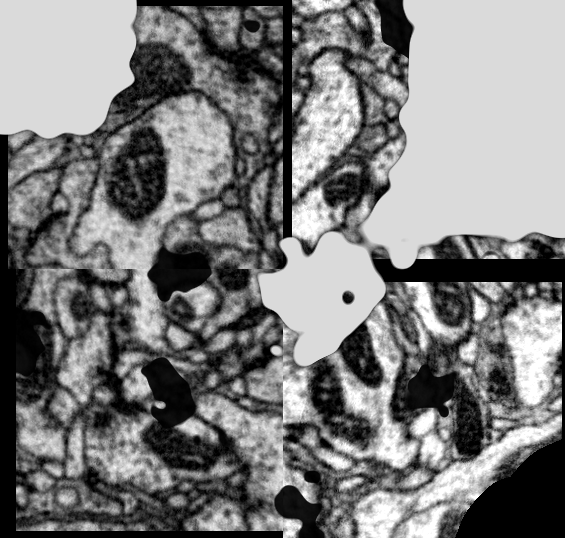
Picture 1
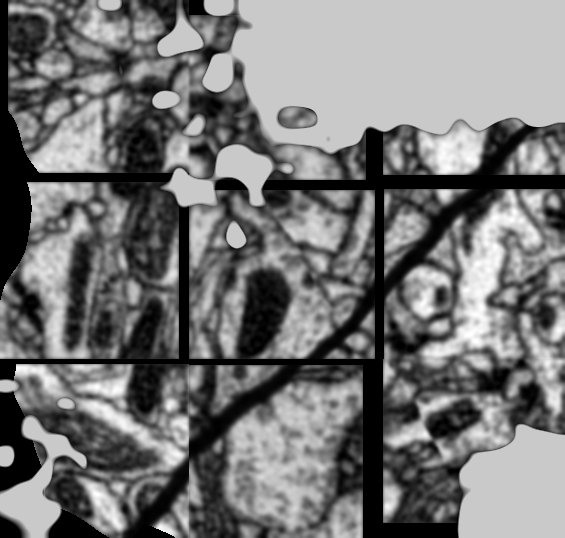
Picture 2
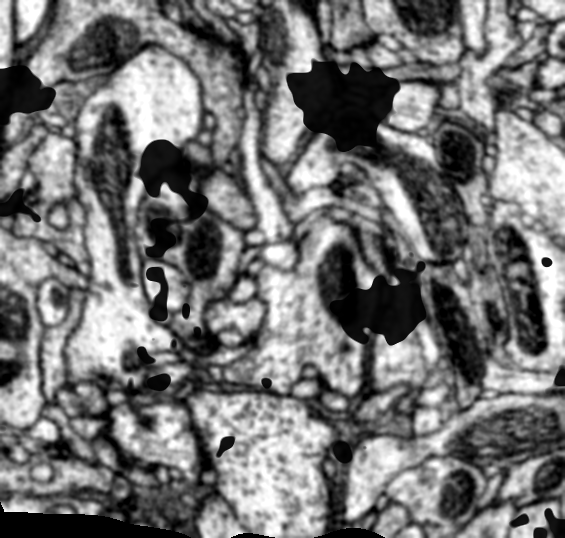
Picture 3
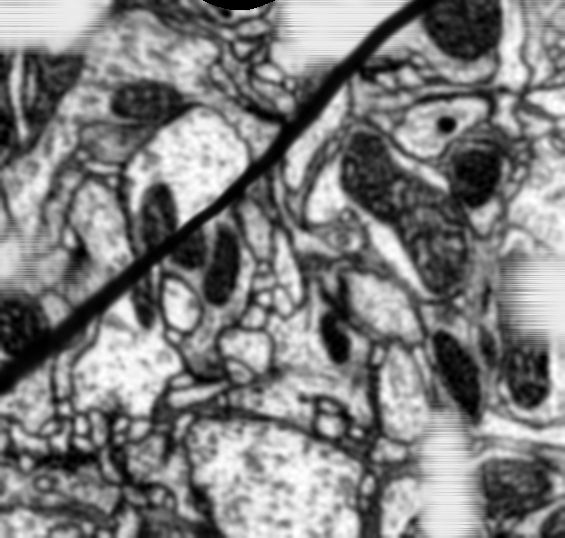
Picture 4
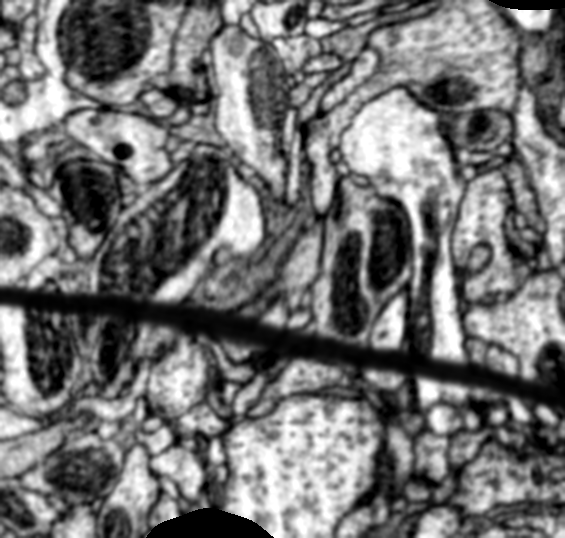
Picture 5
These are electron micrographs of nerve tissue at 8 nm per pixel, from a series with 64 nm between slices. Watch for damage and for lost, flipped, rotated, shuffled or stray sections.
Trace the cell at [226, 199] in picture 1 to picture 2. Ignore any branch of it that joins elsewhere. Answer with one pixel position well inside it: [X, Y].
[421, 193]

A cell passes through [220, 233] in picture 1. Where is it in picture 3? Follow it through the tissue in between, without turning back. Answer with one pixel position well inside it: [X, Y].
[219, 193]

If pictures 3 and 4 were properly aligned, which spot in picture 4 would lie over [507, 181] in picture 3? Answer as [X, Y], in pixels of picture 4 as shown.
[526, 207]

